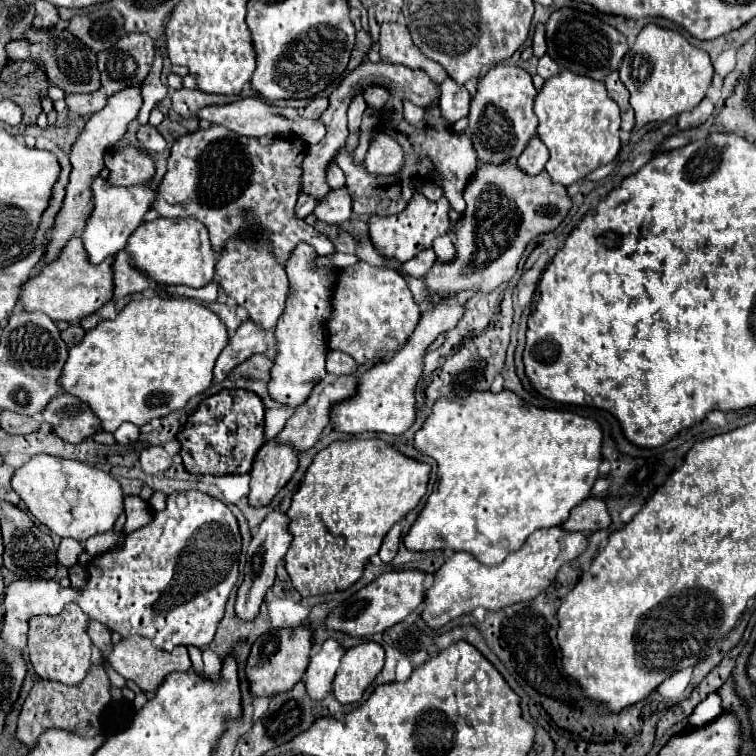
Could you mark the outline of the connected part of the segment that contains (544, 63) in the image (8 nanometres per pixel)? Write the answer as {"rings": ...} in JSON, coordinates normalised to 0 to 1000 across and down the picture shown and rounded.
{"rings":[[[725,71],[714,77],[714,82],[712,82],[712,98],[714,98],[720,106],[728,103],[728,101],[733,101],[733,98],[738,98],[738,93],[741,93],[741,87],[738,87]]]}

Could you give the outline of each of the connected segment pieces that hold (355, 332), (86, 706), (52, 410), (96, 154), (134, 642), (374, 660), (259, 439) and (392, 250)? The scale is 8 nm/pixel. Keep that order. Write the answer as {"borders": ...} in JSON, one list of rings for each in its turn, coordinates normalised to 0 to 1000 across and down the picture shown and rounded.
{"borders":[[[[474,347],[471,352],[447,357],[447,376],[439,394],[439,421],[434,429],[437,460],[463,468],[474,481],[489,481],[500,474],[529,463],[556,423],[556,407],[548,399],[534,368],[511,352],[489,352]]],[[[122,881],[111,902],[106,902],[106,907],[85,907],[79,902],[50,899],[42,907],[34,929],[29,931],[21,974],[26,981],[32,981],[40,989],[48,984],[58,963],[82,963],[82,966],[95,966],[106,974],[124,974],[127,968],[132,968],[130,950],[143,929],[146,929],[146,899],[138,889],[138,881],[130,884]]],[[[93,521],[69,526],[66,537],[56,548],[56,556],[63,558],[71,571],[93,587],[103,587],[135,569],[132,553],[119,542],[119,537]]],[[[175,114],[175,116],[164,116],[153,124],[148,124],[143,130],[143,138],[138,140],[138,146],[132,146],[130,151],[124,151],[111,172],[106,175],[106,180],[101,183],[101,188],[95,190],[95,198],[93,198],[93,214],[95,214],[95,230],[93,230],[93,243],[87,249],[87,262],[85,262],[85,272],[82,278],[77,280],[74,286],[74,294],[66,304],[66,320],[61,325],[61,333],[58,333],[58,341],[53,344],[53,354],[71,347],[82,328],[87,325],[87,320],[106,304],[111,304],[111,299],[116,296],[116,288],[124,278],[124,270],[122,270],[122,241],[130,235],[132,225],[140,220],[138,212],[140,212],[140,204],[146,196],[151,196],[167,177],[167,169],[169,164],[183,153],[188,143],[188,114]]],[[[161,844],[148,865],[143,868],[143,876],[148,878],[148,884],[164,894],[167,899],[175,899],[183,905],[185,913],[190,915],[204,915],[209,913],[209,907],[217,902],[220,892],[225,889],[246,889],[254,884],[251,878],[251,870],[249,870],[249,860],[243,854],[233,854],[228,862],[220,862],[220,860],[209,860],[204,857],[193,844]]],[[[479,849],[463,857],[444,889],[439,918],[450,931],[474,929],[489,902],[508,881],[508,857],[497,849]]],[[[294,516],[265,532],[233,579],[241,587],[238,603],[251,627],[328,627],[339,595],[349,587],[349,534],[331,516]]],[[[548,257],[545,267],[540,267],[534,280],[513,288],[489,288],[489,315],[503,328],[505,336],[521,339],[529,347],[537,347],[548,341],[556,331],[566,328],[574,315],[593,307],[593,299],[595,299],[593,278],[595,272],[590,262],[582,262],[579,267],[569,267],[561,257]]]]}

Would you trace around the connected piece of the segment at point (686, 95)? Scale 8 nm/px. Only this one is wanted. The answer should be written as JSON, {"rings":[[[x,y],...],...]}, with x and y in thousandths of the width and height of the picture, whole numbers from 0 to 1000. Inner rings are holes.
{"rings":[[[857,32],[844,45],[820,87],[820,106],[833,122],[833,138],[841,148],[841,167],[868,159],[886,159],[910,148],[931,130],[944,93],[934,66],[918,63],[899,42]]]}

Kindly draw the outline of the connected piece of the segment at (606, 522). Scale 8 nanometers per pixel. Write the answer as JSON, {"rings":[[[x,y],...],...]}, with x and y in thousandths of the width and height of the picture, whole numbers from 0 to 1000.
{"rings":[[[780,656],[778,661],[765,667],[754,677],[754,685],[743,696],[754,704],[767,704],[767,701],[788,704],[794,698],[804,698],[807,696],[807,677],[804,677],[802,661]]]}

